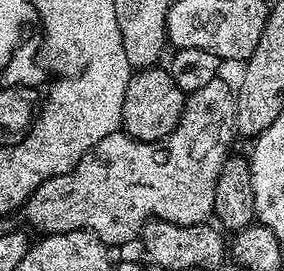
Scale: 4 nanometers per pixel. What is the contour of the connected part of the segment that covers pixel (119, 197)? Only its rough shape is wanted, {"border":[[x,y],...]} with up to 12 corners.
{"border":[[224,79],[161,141],[99,139],[23,214],[106,246],[203,225],[235,138]]}

